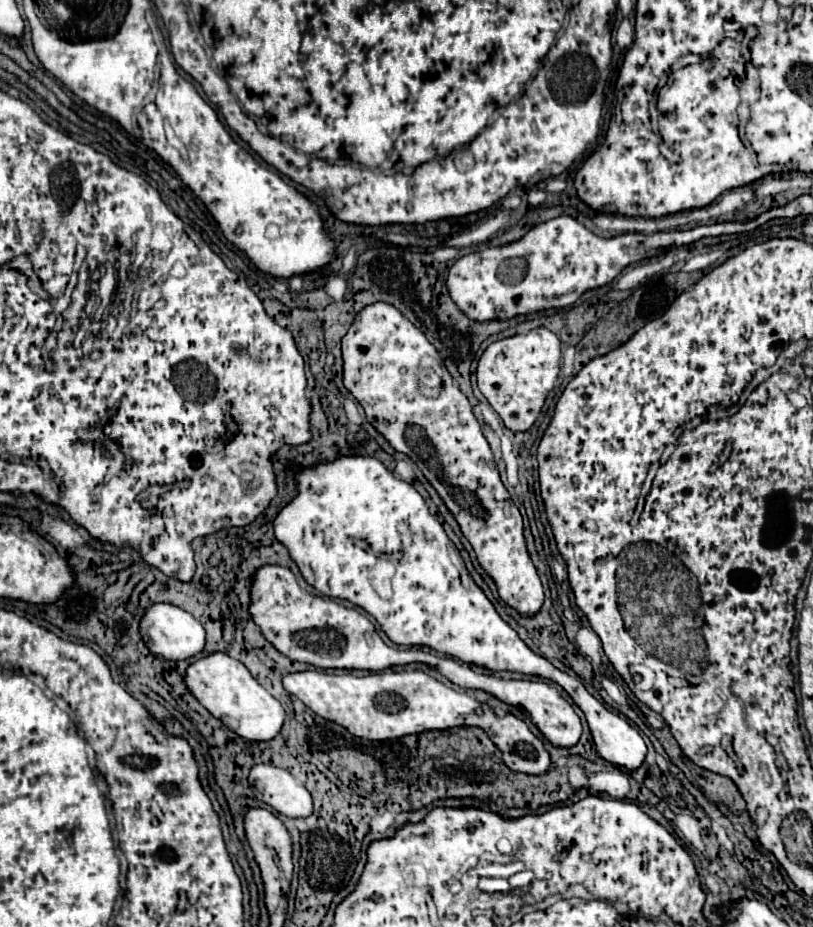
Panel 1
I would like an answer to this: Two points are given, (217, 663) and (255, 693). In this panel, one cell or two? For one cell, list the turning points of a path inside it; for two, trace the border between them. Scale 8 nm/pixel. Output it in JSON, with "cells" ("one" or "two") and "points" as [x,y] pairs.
{"cells":"one","points":[[230,684]]}

